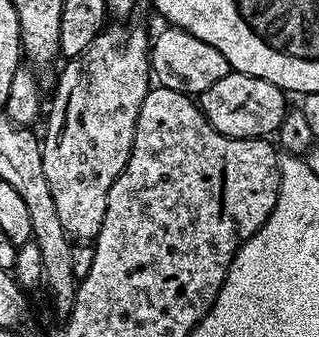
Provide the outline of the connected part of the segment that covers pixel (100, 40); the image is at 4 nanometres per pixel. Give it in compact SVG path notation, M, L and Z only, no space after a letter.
M112 25L100 31L86 52L63 63L64 71L52 94L52 107L46 110L48 127L42 133L42 172L46 172L50 196L54 196L62 228L66 228L73 240L95 239L102 228L110 188L130 160L138 112L150 89L150 34L148 38L147 32L140 26Z

